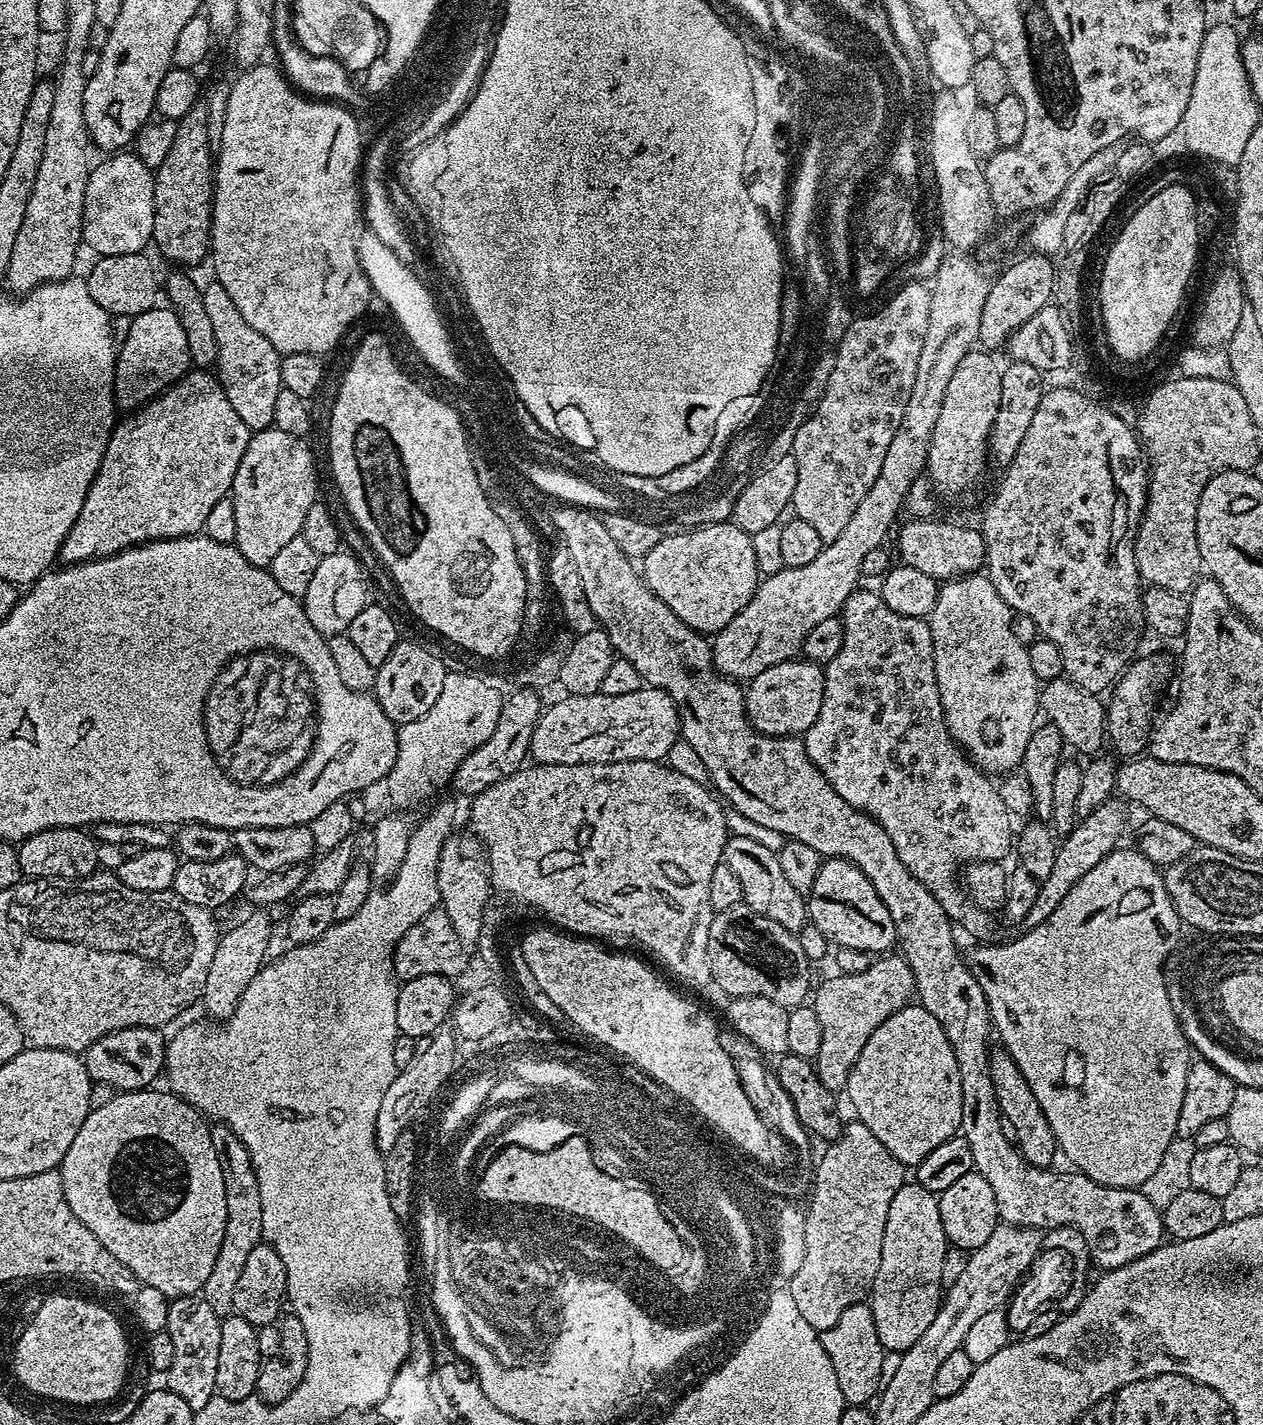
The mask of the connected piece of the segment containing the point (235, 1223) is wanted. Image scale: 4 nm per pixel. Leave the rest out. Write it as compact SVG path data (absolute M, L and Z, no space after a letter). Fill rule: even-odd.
M219 1122L213 1123L211 1130L210 1142L214 1142L214 1154L220 1156L226 1182L226 1234L222 1234L222 1246L218 1250L218 1258L214 1258L214 1270L210 1270L210 1278L206 1278L202 1295L206 1302L210 1302L214 1314L223 1318L233 1311L237 1283L241 1280L250 1252L262 1242L262 1190L258 1186L256 1167L238 1134L234 1134L230 1126Z

